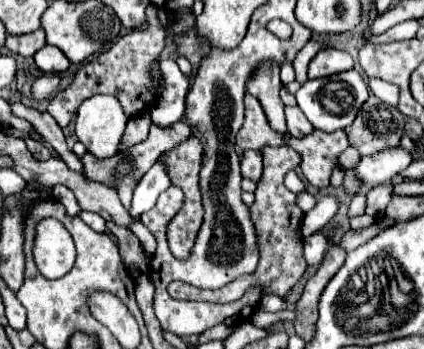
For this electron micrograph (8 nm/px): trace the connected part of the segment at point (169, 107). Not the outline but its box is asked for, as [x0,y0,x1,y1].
[152,60,190,126]

